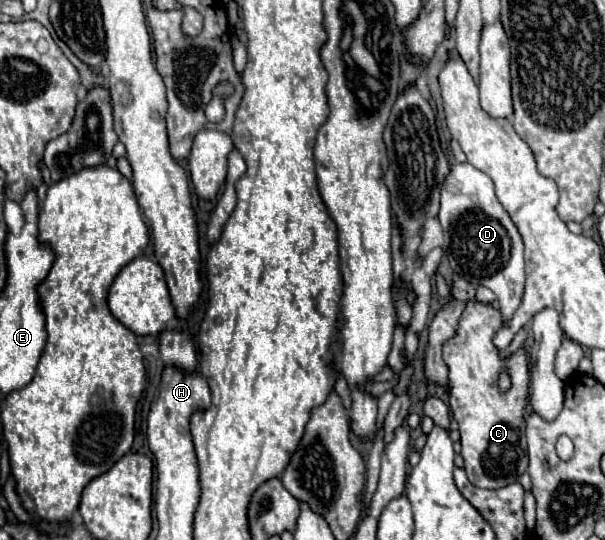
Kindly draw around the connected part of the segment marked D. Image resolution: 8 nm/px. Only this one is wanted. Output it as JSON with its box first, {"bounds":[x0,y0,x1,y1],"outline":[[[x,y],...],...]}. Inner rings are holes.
{"bounds":[439,163,523,321],"outline":[[[453,163],[441,185],[439,221],[445,233],[443,249],[451,269],[465,281],[489,287],[499,299],[503,321],[509,321],[523,297],[523,241],[509,213],[497,201],[491,179],[471,163]]]}

